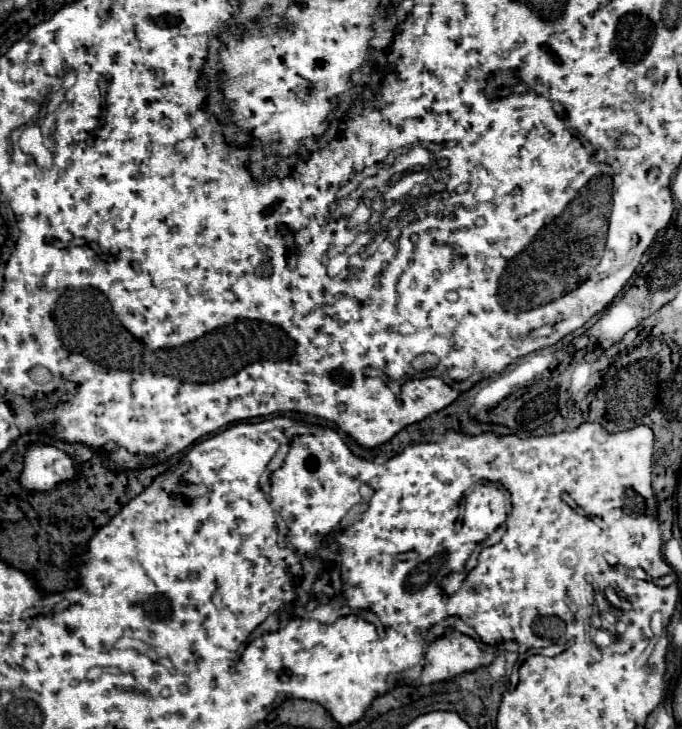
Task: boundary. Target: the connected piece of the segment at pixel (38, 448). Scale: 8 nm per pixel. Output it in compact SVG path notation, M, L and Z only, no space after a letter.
M35 445L27 449L25 469L21 473L21 485L27 491L47 491L57 483L73 479L77 473L75 461L49 445Z

